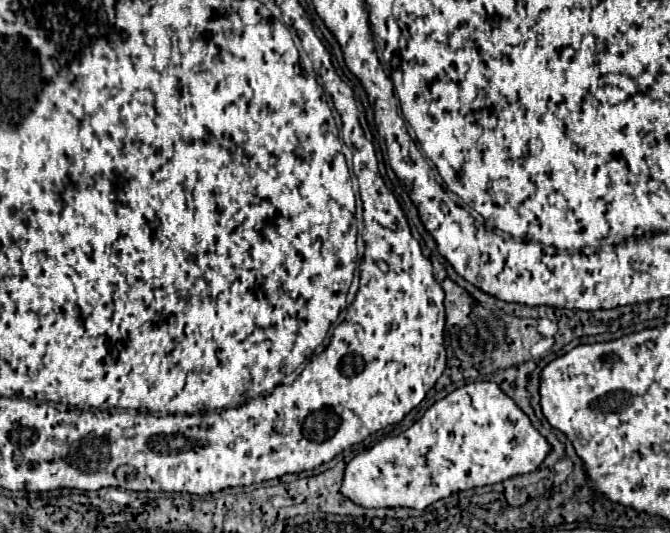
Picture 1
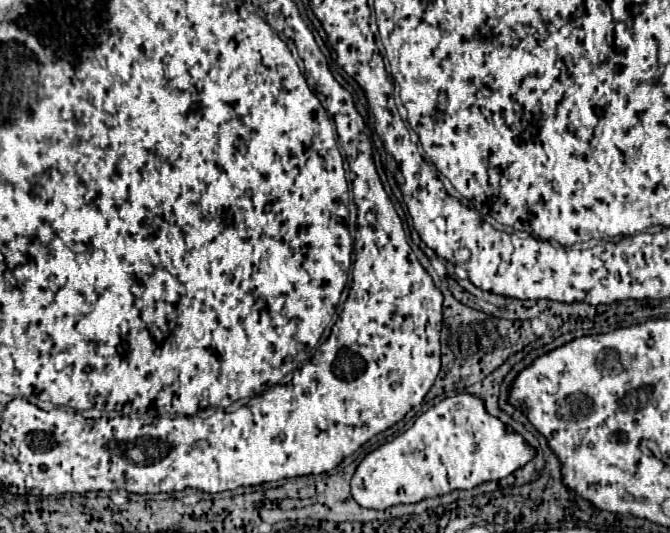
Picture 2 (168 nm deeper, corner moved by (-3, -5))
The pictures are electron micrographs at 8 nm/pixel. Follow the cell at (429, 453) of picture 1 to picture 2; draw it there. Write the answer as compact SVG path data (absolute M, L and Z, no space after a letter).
M463 392L431 406L407 432L369 452L351 478L351 496L369 510L417 504L453 490L501 480L533 458L535 448L521 434L507 432L505 424L485 410L481 398Z

